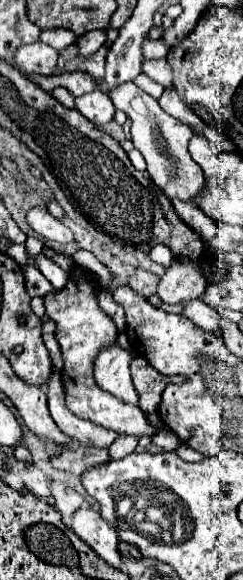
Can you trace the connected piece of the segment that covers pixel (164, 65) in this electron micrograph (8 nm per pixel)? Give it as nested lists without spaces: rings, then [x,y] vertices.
[[[160,58],[160,60],[144,60],[142,72],[148,74],[154,82],[160,82],[164,88],[172,86],[172,70],[170,70],[170,64],[166,62],[166,58]]]

